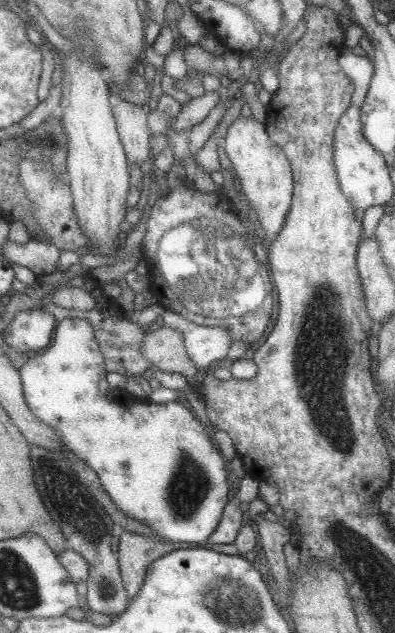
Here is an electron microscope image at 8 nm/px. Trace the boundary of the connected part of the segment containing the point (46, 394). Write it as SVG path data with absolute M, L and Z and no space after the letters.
M64 318L56 325L54 342L50 342L43 349L36 349L30 353L29 358L20 367L19 377L21 379L24 402L26 402L28 410L59 435L64 447L96 472L100 485L106 490L106 494L110 496L110 500L116 504L116 507L120 511L130 516L133 520L142 522L144 526L148 526L152 530L152 534L156 534L160 541L182 541L182 543L207 542L208 536L216 529L220 521L222 509L226 505L226 499L228 499L226 496L226 493L228 493L228 485L226 484L227 460L223 457L219 448L212 443L212 435L209 429L198 420L192 409L188 410L188 407L181 406L180 403L160 402L157 404L148 400L144 402L144 398L140 398L140 403L136 403L136 399L132 399L132 401L128 399L126 401L126 395L123 394L121 389L109 388L104 379L105 373L103 357L94 339L90 323L78 318Z

